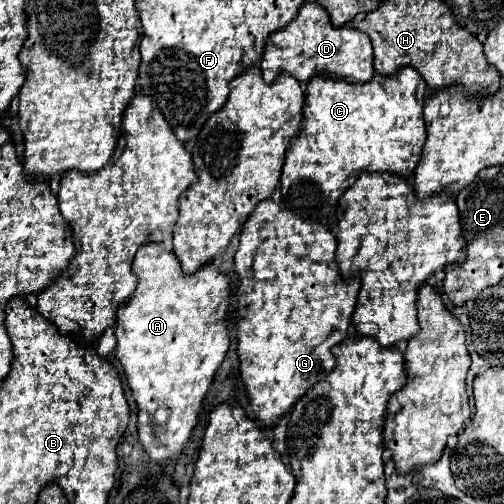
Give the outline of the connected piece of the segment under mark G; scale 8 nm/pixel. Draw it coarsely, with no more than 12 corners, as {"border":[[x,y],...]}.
{"border":[[271,198],[235,254],[237,354],[273,426],[333,370],[359,280]]}

